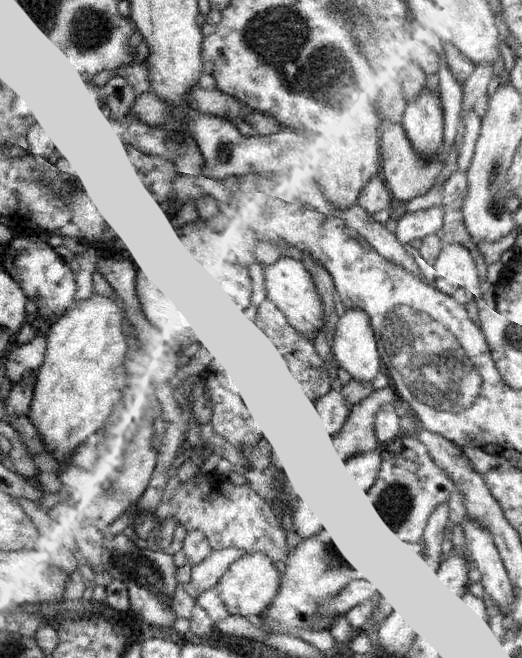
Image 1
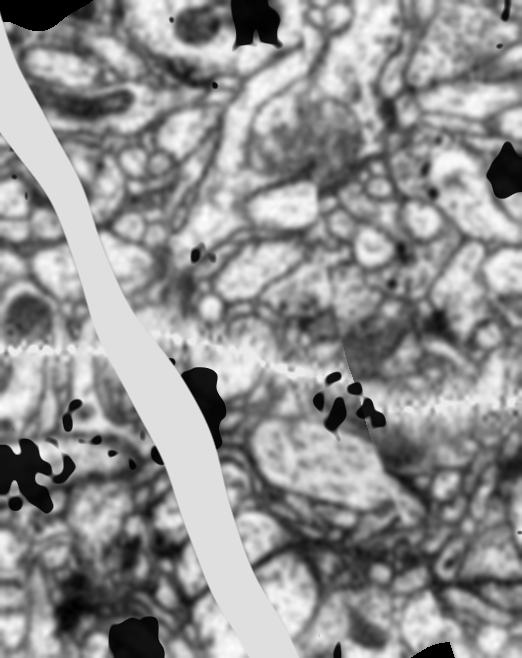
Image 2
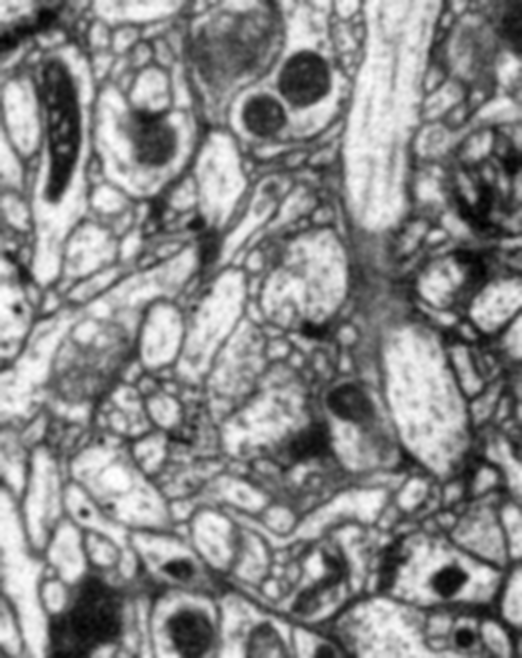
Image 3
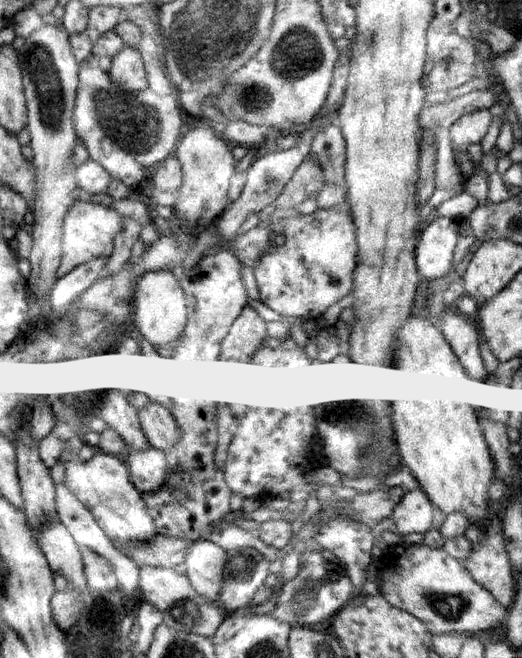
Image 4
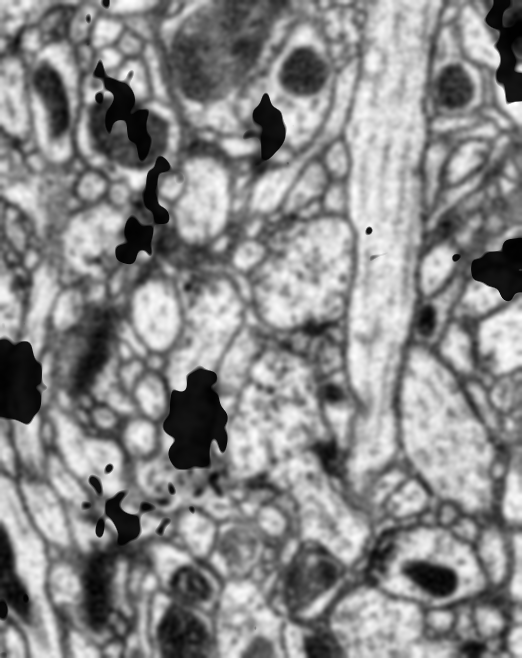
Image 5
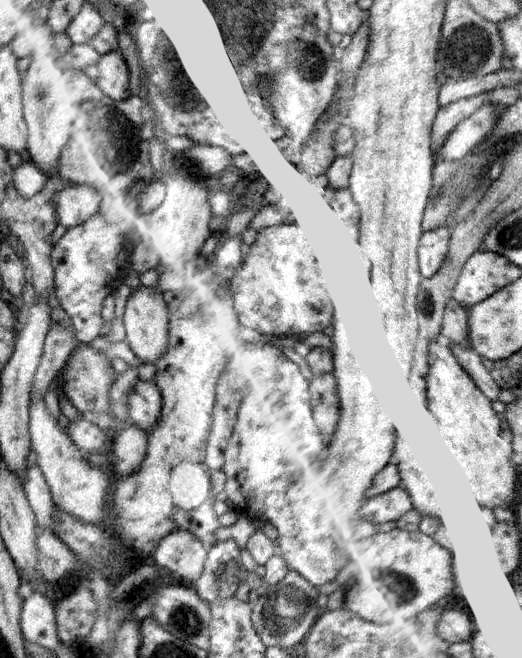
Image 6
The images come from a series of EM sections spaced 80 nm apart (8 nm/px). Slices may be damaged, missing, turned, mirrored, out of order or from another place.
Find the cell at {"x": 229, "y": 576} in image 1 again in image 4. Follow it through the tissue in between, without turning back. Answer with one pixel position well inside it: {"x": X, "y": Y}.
{"x": 204, "y": 565}

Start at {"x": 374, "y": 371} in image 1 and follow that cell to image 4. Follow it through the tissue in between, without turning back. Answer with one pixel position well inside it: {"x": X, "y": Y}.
{"x": 158, "y": 309}

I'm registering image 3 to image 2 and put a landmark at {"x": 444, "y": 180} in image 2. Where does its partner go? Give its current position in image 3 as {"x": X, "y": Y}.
{"x": 120, "y": 485}

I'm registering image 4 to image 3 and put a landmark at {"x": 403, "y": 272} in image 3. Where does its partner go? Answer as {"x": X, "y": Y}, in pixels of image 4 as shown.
{"x": 405, "y": 247}

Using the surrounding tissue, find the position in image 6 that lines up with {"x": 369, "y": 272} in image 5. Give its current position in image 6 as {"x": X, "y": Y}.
{"x": 374, "y": 249}

